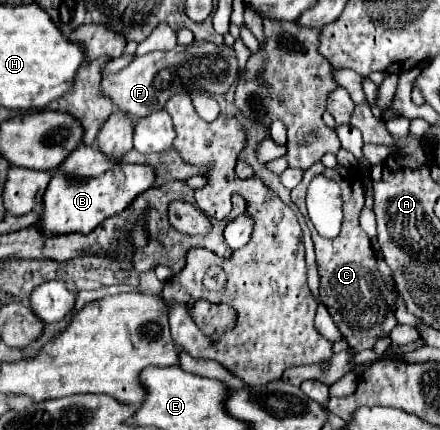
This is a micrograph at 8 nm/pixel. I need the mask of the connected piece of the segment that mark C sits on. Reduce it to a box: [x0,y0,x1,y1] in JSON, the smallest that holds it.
[291,162,397,352]

